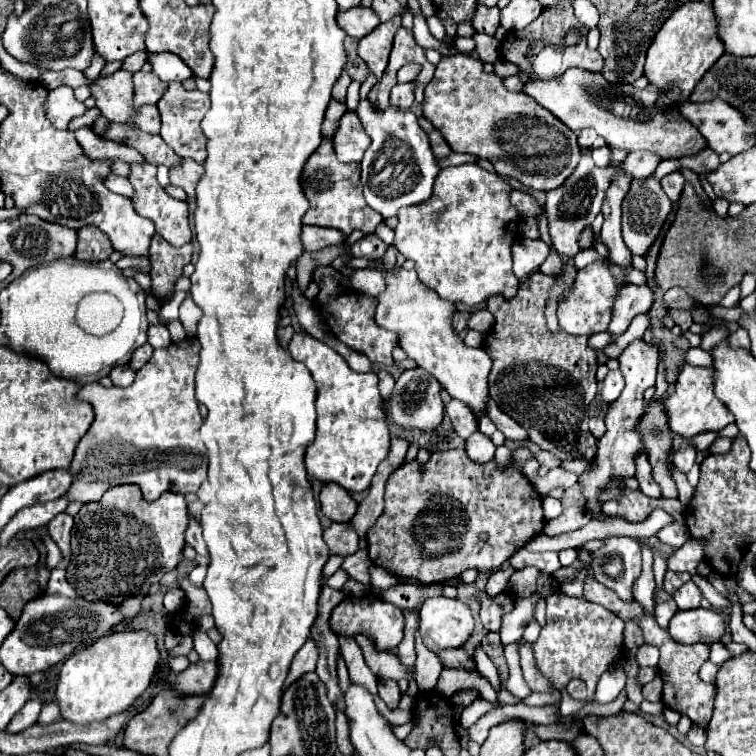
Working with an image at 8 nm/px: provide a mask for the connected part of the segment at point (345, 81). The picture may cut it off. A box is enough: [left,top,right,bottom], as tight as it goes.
[332,70,352,102]

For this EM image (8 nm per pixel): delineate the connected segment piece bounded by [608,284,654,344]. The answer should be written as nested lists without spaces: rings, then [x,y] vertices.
[[[628,284],[628,288],[622,286],[620,296],[616,298],[616,304],[614,304],[612,322],[608,326],[610,344],[616,342],[618,336],[626,332],[626,328],[630,326],[636,314],[648,312],[652,308],[652,302],[654,302],[654,292],[648,286],[634,286],[634,284]]]

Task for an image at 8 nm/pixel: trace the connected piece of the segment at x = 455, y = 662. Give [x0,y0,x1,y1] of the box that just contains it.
[436,648,476,672]

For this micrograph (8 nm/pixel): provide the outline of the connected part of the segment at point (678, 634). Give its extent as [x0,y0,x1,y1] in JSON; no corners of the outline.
[668,610,726,644]

